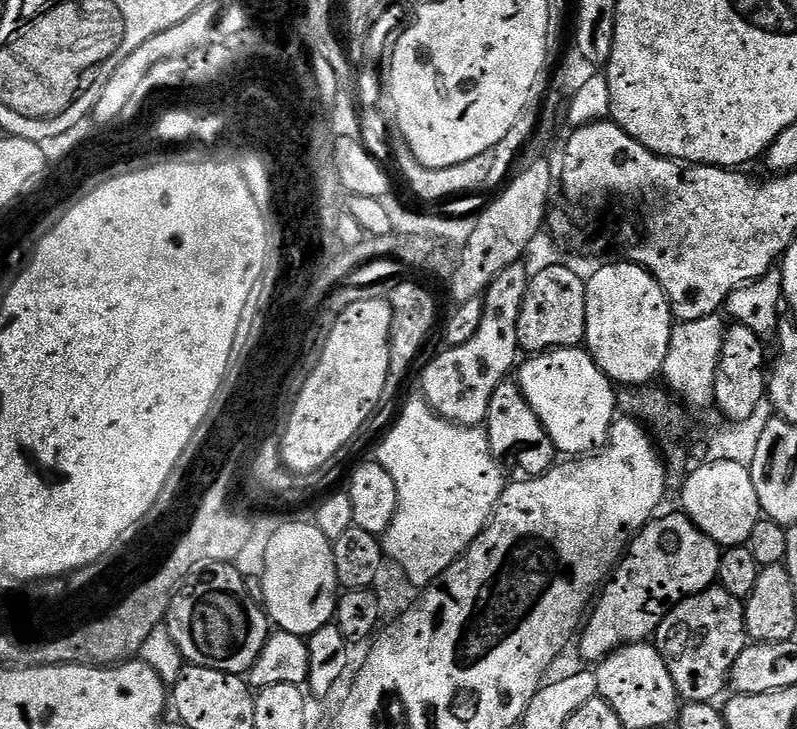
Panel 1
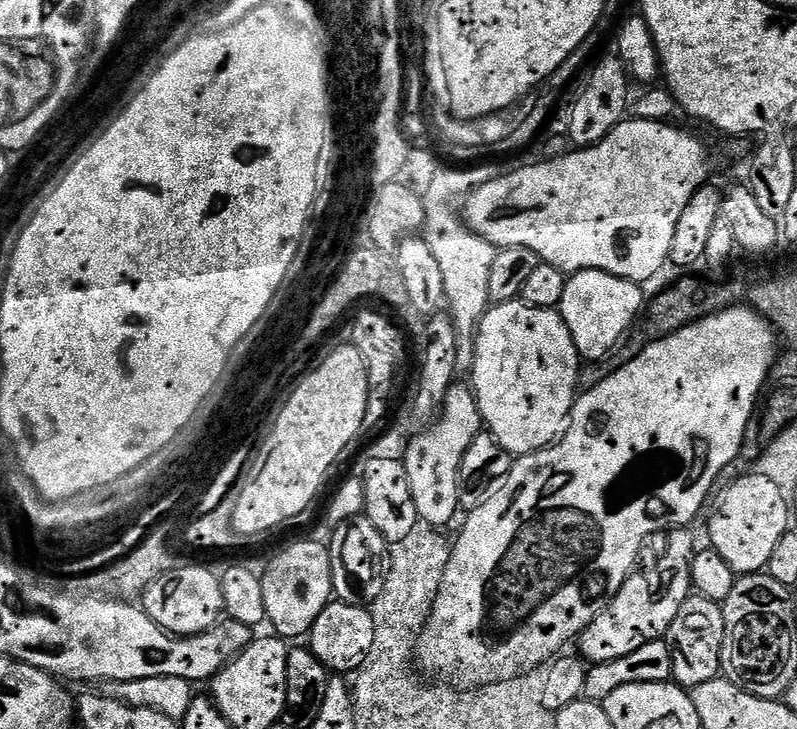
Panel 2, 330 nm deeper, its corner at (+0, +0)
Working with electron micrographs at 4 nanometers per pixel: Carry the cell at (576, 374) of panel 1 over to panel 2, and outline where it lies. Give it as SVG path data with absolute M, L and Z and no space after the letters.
M520 298L491 305L479 322L476 357L470 365L470 387L480 407L483 427L516 458L549 447L569 423L578 395L581 367L580 351L574 346L574 338L557 309L535 308Z

